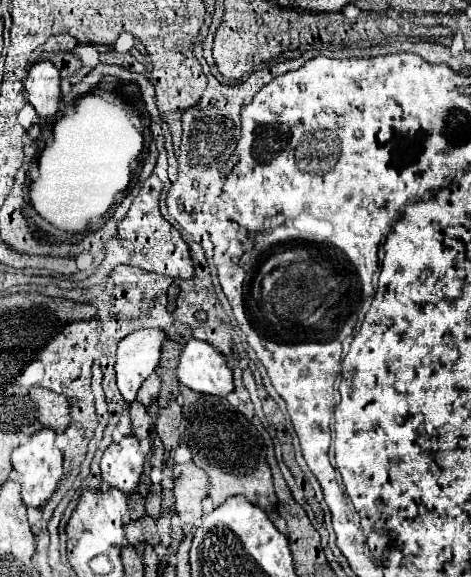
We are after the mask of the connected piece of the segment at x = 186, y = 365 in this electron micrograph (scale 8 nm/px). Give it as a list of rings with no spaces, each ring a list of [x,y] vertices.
[[[188,339],[178,361],[178,381],[192,391],[228,395],[234,389],[226,357],[206,341]]]

